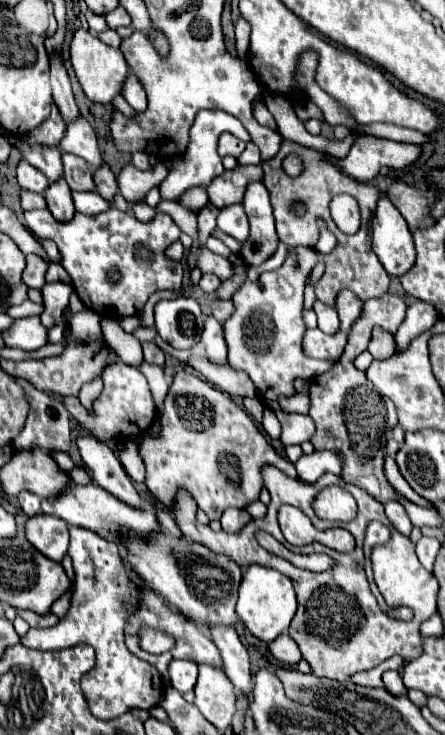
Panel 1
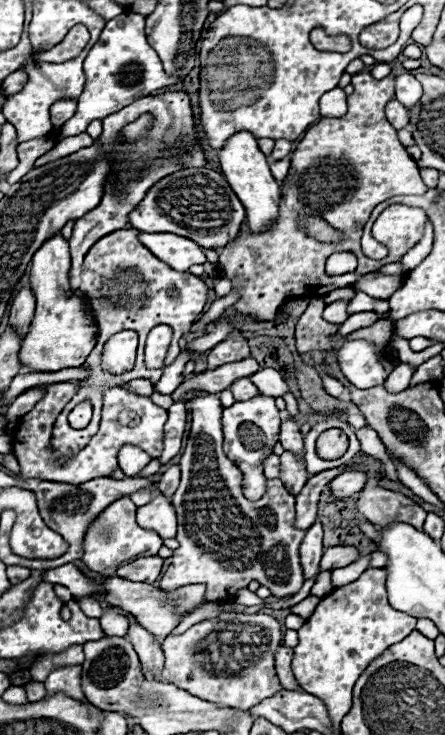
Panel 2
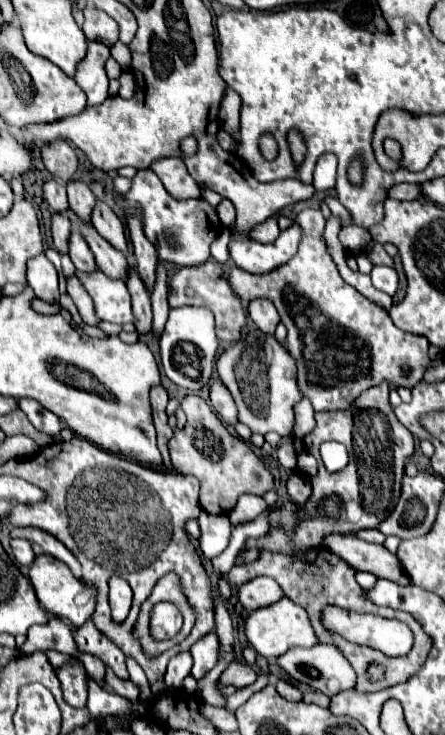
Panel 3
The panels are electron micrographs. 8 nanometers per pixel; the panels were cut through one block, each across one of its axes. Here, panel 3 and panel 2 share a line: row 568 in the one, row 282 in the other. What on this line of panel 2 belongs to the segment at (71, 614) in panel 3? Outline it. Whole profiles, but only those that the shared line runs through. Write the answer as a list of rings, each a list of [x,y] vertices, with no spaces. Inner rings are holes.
[[[56,234],[32,258],[30,288],[36,296],[36,316],[20,348],[20,362],[34,372],[56,372],[60,368],[78,368],[84,364],[96,344],[98,328],[89,309],[88,299],[76,296],[68,284],[70,250],[62,234]]]

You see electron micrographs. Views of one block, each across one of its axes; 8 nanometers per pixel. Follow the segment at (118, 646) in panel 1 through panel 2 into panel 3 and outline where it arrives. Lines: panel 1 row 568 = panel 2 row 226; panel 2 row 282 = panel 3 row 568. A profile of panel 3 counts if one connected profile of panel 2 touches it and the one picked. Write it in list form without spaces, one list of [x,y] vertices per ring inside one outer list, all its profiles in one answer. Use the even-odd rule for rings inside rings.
[[[12,528],[10,530],[10,538],[24,538],[32,544],[32,550],[36,556],[40,554],[52,554],[54,558],[62,560],[76,578],[80,578],[80,562],[72,556],[72,552],[60,544],[60,540],[56,540],[52,534],[40,532],[38,528]]]

